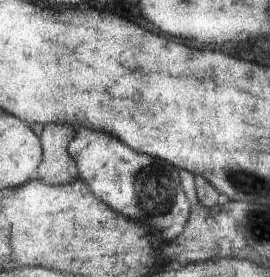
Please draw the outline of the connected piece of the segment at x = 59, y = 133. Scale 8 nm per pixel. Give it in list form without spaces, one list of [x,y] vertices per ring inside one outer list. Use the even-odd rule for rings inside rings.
[[[47,125],[43,133],[45,141],[45,165],[41,165],[41,179],[51,185],[67,185],[77,179],[76,163],[68,152],[68,145],[75,139],[75,129],[69,125]]]

